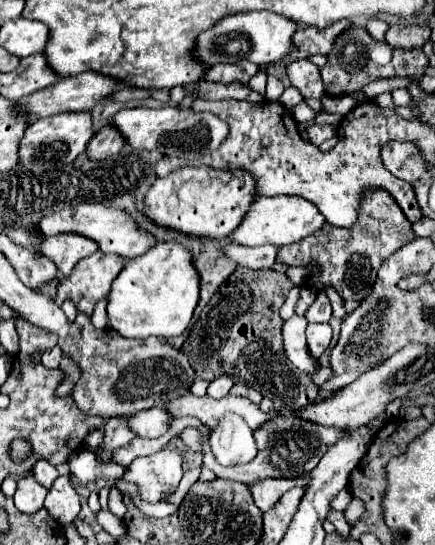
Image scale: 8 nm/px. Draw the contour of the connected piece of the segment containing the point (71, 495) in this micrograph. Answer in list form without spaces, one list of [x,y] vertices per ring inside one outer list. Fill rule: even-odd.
[[[60,476],[60,478],[54,480],[52,488],[48,490],[44,508],[60,524],[68,524],[68,522],[72,522],[78,516],[78,512],[80,512],[80,498],[74,492],[74,488],[70,486],[68,476]]]

